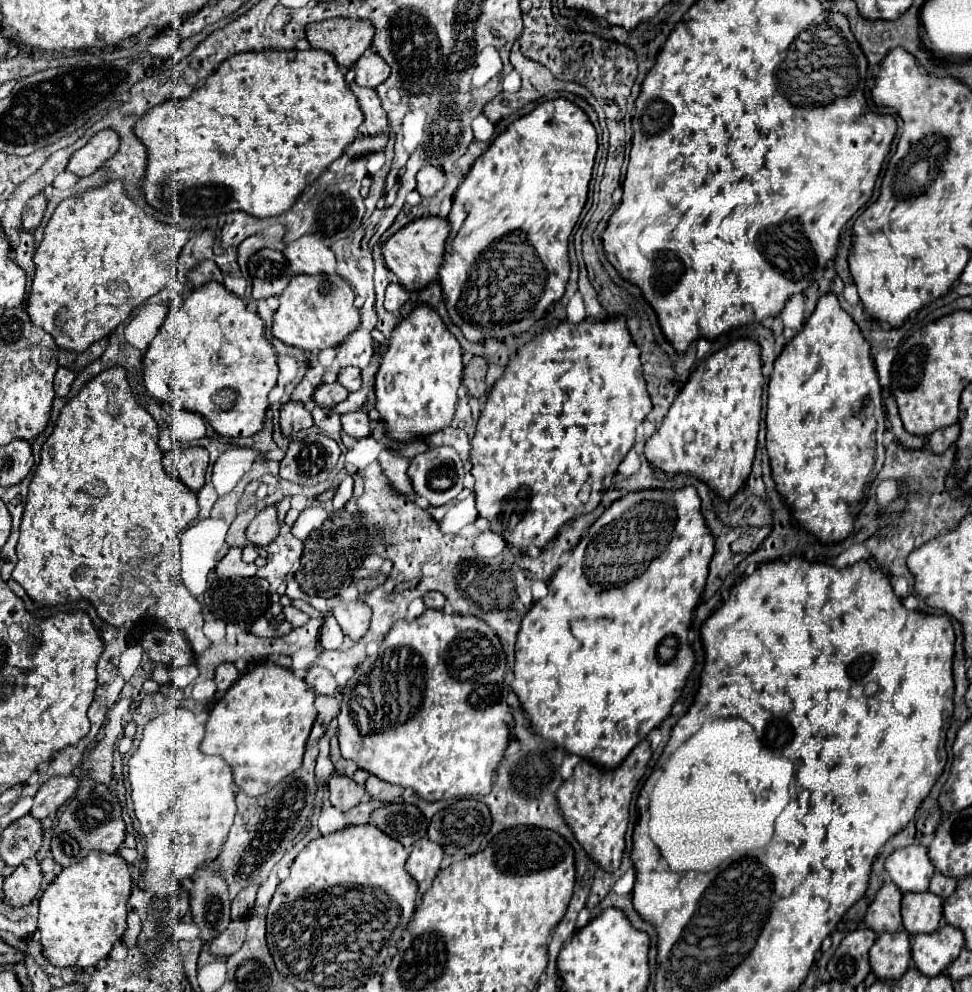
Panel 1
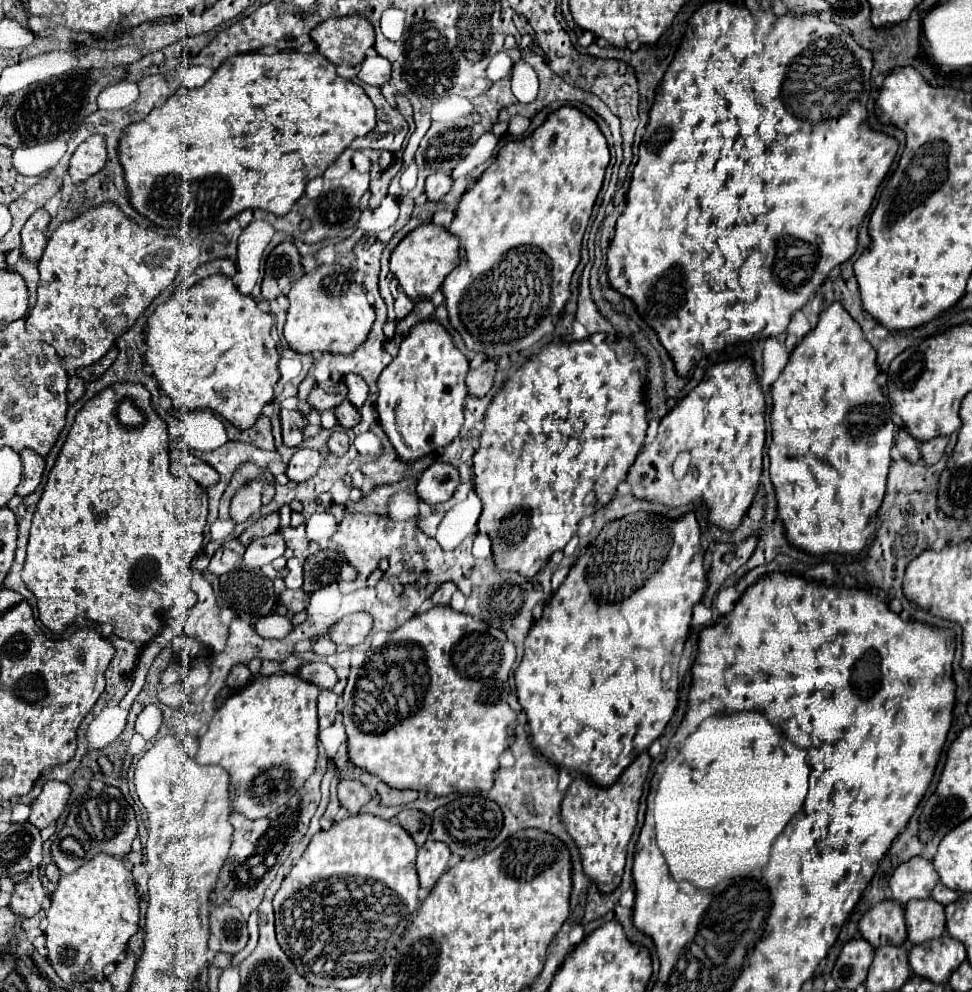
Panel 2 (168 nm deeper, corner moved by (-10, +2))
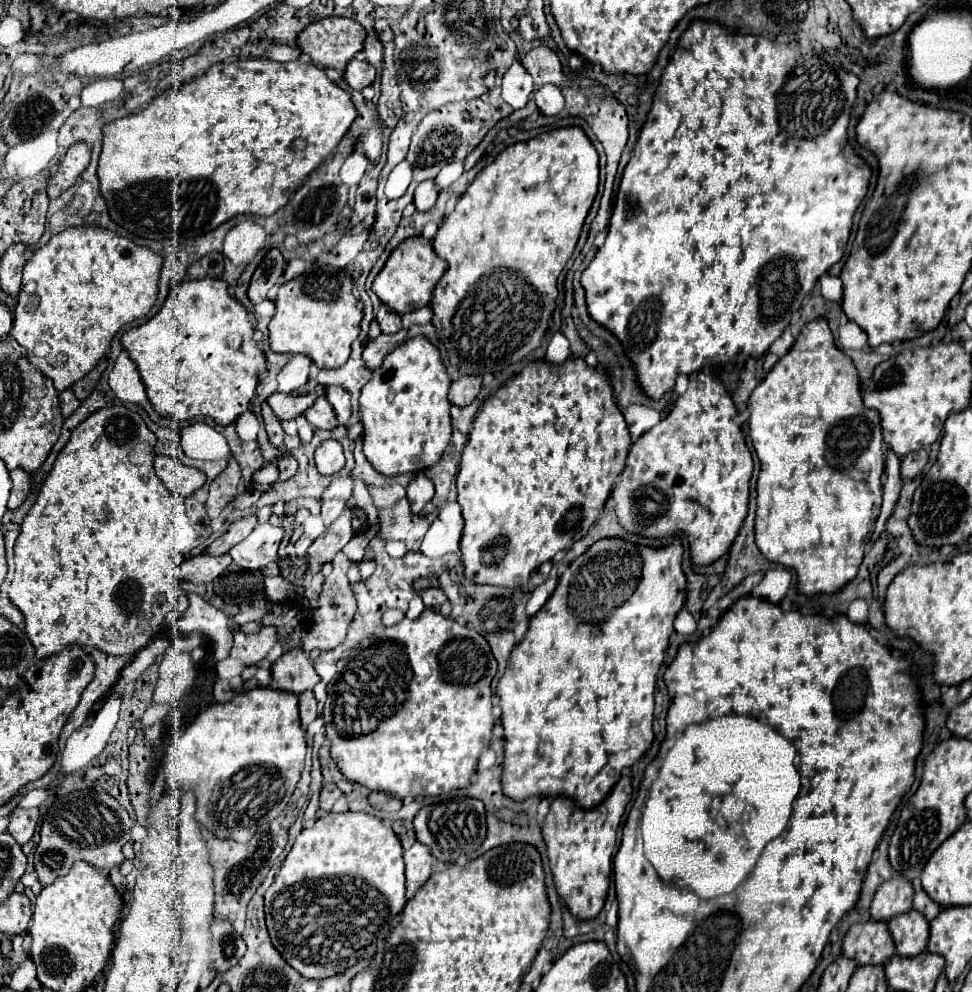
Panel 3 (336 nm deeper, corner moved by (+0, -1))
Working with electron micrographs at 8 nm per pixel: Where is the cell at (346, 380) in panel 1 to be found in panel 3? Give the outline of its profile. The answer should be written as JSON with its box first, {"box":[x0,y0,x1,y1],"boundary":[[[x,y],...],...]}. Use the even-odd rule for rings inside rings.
{"box":[326,387,350,425],"boundary":[[[326,387],[326,399],[330,401],[330,405],[336,413],[338,425],[344,425],[350,417],[350,397],[348,397],[348,393],[340,387]]]}

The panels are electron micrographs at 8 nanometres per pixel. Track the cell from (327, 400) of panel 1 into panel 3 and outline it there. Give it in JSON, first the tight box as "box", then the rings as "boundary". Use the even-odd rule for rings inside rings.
{"box":[266,389,318,419],"boundary":[[[314,389],[308,393],[300,393],[300,391],[280,393],[280,391],[276,391],[266,401],[278,419],[294,419],[294,417],[302,415],[308,409],[308,405],[312,405],[312,401],[316,401],[316,395],[318,393]]]}

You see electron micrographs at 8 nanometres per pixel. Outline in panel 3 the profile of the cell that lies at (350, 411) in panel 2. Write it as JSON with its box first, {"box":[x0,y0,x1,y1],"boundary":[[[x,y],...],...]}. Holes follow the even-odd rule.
{"box":[304,395,336,429],"boundary":[[[324,395],[318,397],[312,407],[306,409],[304,417],[314,429],[334,429],[336,427],[336,415],[332,413],[332,407],[328,405],[328,399]]]}

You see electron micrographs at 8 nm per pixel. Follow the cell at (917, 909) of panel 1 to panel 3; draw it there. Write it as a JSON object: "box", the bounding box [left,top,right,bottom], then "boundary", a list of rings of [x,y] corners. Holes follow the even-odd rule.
{"box":[888,911,928,957],"boundary":[[[908,911],[900,917],[892,917],[888,931],[896,945],[896,955],[916,957],[926,951],[928,943],[928,921],[918,911]]]}

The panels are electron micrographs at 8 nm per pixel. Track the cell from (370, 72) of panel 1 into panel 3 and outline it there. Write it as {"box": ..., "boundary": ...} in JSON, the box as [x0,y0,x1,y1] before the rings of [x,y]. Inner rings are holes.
{"box":[344,59,376,91],"boundary":[[[352,59],[344,71],[344,79],[346,83],[352,87],[352,89],[358,89],[362,91],[364,87],[372,85],[376,77],[376,69],[368,63],[368,61],[358,61],[358,59]]]}

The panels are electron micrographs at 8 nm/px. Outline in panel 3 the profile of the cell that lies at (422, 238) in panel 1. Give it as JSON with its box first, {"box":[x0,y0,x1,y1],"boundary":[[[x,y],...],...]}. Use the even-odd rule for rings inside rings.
{"box":[372,237,446,315],"boundary":[[[410,237],[406,241],[402,241],[392,255],[388,257],[384,269],[378,273],[378,277],[374,279],[372,291],[378,295],[378,299],[394,313],[404,315],[408,311],[416,311],[420,307],[426,307],[430,303],[432,291],[436,287],[436,283],[440,281],[440,277],[446,271],[446,261],[440,259],[434,249],[432,243],[426,241],[424,237]]]}

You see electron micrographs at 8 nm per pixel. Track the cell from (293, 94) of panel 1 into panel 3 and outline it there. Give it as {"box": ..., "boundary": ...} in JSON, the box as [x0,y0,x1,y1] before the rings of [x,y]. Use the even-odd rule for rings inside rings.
{"box":[98,59,356,239],"boundary":[[[242,59],[234,63],[216,63],[204,75],[196,77],[192,83],[178,85],[162,95],[158,95],[146,109],[116,119],[104,125],[102,137],[102,153],[98,161],[98,179],[100,179],[100,195],[108,205],[110,219],[130,231],[136,237],[144,239],[168,239],[168,237],[200,237],[210,233],[224,221],[236,215],[274,215],[280,207],[284,207],[290,195],[298,189],[298,185],[320,165],[326,157],[336,149],[344,133],[350,129],[352,121],[356,119],[356,109],[350,101],[350,95],[332,83],[324,69],[308,63],[308,61],[290,61],[290,63],[276,63],[270,59]]]}

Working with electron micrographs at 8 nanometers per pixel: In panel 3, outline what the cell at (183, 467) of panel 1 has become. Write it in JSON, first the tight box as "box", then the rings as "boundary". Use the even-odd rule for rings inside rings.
{"box":[154,455,206,497],"boundary":[[[158,455],[154,459],[154,471],[158,479],[178,497],[188,497],[206,483],[206,475],[198,469],[186,467],[178,459]]]}

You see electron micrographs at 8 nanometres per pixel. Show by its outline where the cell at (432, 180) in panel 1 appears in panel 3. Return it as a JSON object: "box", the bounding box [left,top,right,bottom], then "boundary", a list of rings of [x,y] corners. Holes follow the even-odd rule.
{"box":[414,181,438,211],"boundary":[[[422,181],[414,191],[414,205],[418,211],[430,211],[436,203],[438,191],[434,187],[434,181]]]}

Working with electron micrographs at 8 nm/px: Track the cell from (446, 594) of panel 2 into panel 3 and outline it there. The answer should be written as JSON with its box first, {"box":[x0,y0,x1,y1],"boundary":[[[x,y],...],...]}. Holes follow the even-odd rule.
{"box":[422,589,446,609],"boundary":[[[426,589],[426,591],[422,593],[422,599],[424,599],[424,605],[426,605],[426,607],[438,609],[438,607],[446,601],[446,595],[442,593],[442,589]]]}

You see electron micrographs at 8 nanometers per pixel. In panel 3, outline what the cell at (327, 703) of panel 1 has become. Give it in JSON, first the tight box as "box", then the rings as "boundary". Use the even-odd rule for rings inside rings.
{"box":[298,691,318,727],"boundary":[[[304,691],[304,693],[300,693],[298,699],[300,699],[300,721],[302,721],[302,727],[306,727],[312,719],[318,717],[318,713],[316,713],[316,705],[318,705],[318,701],[314,699],[312,691]]]}

